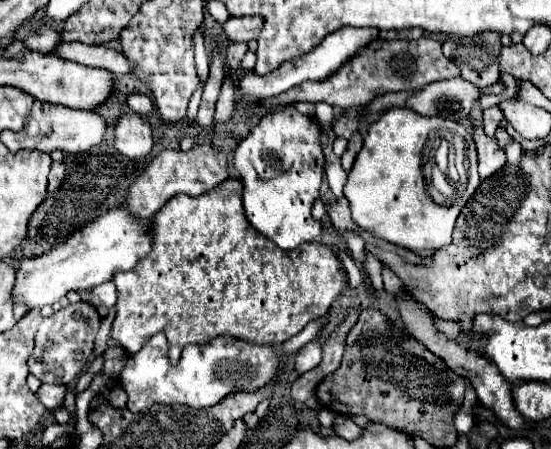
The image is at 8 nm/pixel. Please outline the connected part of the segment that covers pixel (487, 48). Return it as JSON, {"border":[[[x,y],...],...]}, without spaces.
{"border":[[[479,33],[475,37],[451,37],[443,43],[443,53],[459,69],[461,77],[477,87],[489,87],[499,81],[499,33]]]}

